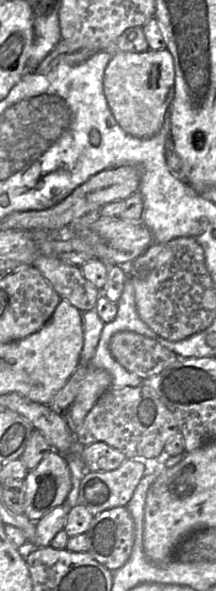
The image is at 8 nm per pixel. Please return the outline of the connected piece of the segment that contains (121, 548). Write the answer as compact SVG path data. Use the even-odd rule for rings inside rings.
M127 507L105 510L95 516L87 535L89 553L115 572L129 560L134 545L134 521Z

